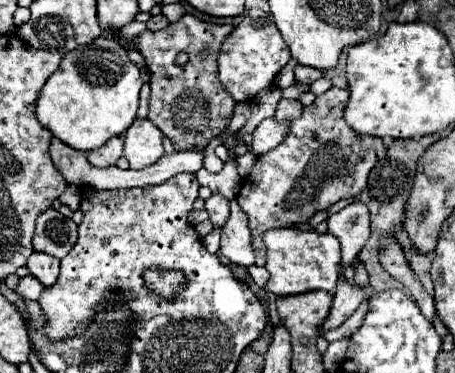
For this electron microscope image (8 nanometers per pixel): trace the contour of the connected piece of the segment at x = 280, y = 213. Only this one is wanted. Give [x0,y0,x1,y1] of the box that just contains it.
[236,87,386,265]

